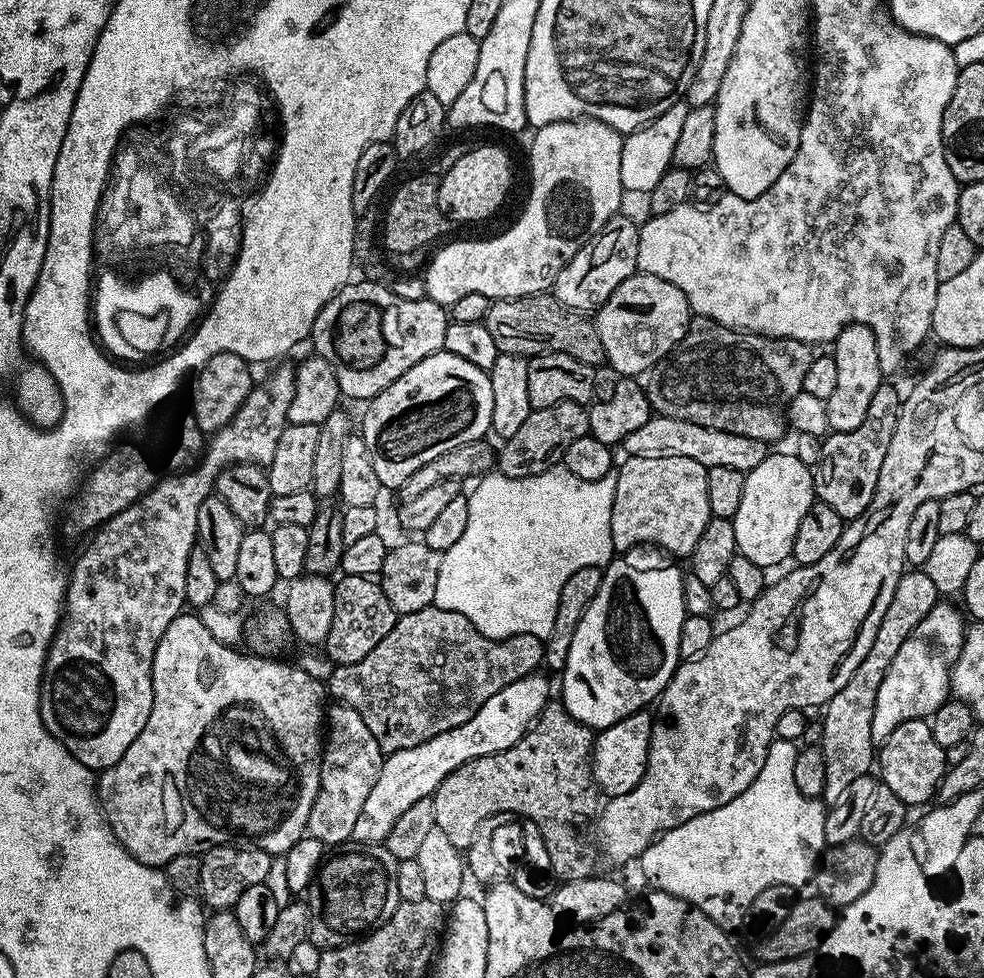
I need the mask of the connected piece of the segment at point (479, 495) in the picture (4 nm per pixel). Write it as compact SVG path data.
M557 466L537 476L510 478L488 474L475 481L476 489L467 493L470 522L450 550L442 553L442 570L438 570L438 586L434 590L435 607L454 610L466 618L491 640L511 640L518 634L534 634L547 640L554 630L554 614L558 614L558 594L566 586L566 578L586 566L600 568L613 559L610 538L610 510L614 506L615 475L586 482L578 474Z

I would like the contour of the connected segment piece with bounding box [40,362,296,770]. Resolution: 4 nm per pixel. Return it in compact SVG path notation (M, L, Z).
M288 362L277 363L273 367L277 368L261 384L259 381L253 387L246 402L242 402L238 414L234 414L234 418L230 418L230 422L226 422L226 426L222 426L222 430L211 433L196 467L168 474L172 476L166 477L165 480L157 479L142 498L138 498L130 506L126 506L126 510L114 514L114 518L110 518L95 529L94 535L91 537L93 540L89 542L88 549L77 558L76 565L70 568L68 593L64 595L63 616L59 628L56 629L56 636L52 639L51 646L48 647L48 657L44 663L44 680L40 683L40 713L46 730L50 730L50 734L54 734L54 738L58 738L58 742L62 742L62 746L66 746L66 750L70 750L70 754L74 754L74 758L78 758L78 762L82 762L82 766L93 770L103 770L114 766L118 762L118 758L122 758L122 754L126 754L126 750L130 750L130 742L134 742L134 738L138 738L138 734L142 734L142 726L146 726L146 718L150 718L150 710L152 709L154 650L158 646L162 634L166 634L166 626L170 626L170 622L174 622L174 618L181 615L183 608L180 607L185 607L186 604L184 599L186 594L186 561L190 558L190 550L197 547L198 544L196 534L198 506L202 506L202 502L207 496L213 495L216 479L223 468L229 468L232 464L267 466L270 462L274 462L274 450L278 450L278 438L282 438L282 430L289 425L290 398L294 398L294 382L296 381L295 367L291 363L289 365L284 363Z

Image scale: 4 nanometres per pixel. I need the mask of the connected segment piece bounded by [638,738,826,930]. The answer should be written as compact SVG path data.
M775 739L772 745L768 747L766 754L766 762L762 766L762 770L758 774L758 778L750 786L746 786L746 790L742 790L742 794L738 794L738 798L734 798L730 802L726 802L726 806L718 806L718 810L710 810L706 814L698 814L698 818L690 818L690 822L682 822L678 826L674 826L668 832L661 832L652 845L638 857L638 865L644 871L646 879L652 883L651 887L658 892L665 892L671 896L682 898L688 904L693 904L698 910L702 910L702 914L709 916L719 928L725 930L733 930L739 926L743 920L749 919L748 911L754 902L754 898L758 898L758 894L762 894L762 890L766 890L766 886L790 886L797 890L803 889L804 883L811 881L816 875L818 861L821 859L822 853L825 851L824 843L824 813L826 805L823 799L814 797L806 797L798 790L794 780L794 764L798 751L797 741Z

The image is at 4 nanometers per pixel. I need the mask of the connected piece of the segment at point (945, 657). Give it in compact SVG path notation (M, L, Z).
M938 602L918 626L902 642L898 654L894 654L894 662L886 670L886 678L882 678L882 686L878 686L878 702L874 702L874 722L870 725L873 745L879 746L902 726L907 720L930 718L949 699L952 686L952 668L956 665L958 654L964 645L966 635L966 616L959 607Z

